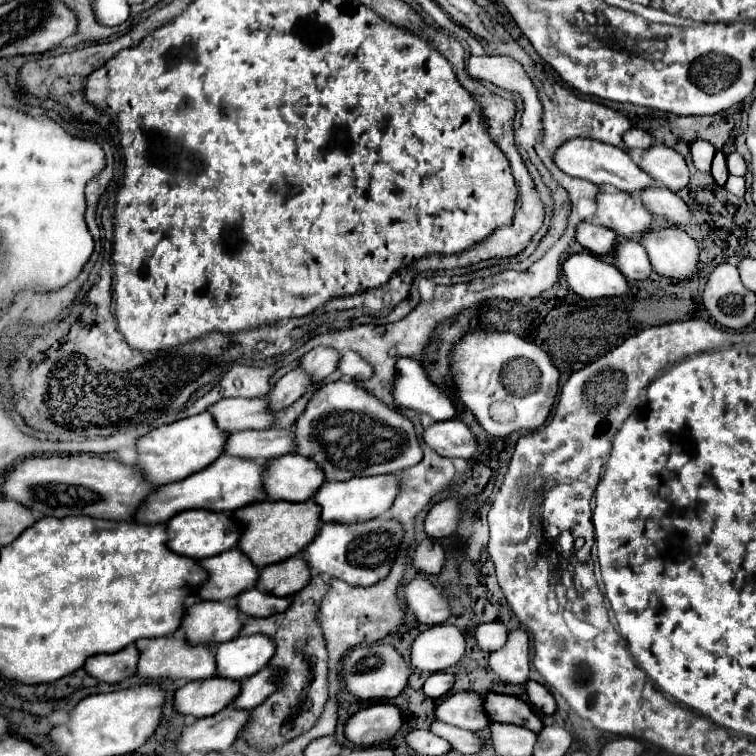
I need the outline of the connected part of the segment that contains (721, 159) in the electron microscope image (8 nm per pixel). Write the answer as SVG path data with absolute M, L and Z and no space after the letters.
M717 152L717 154L715 154L711 174L713 174L713 178L715 178L717 184L725 184L725 180L727 180L729 174L727 174L727 158L725 158L723 152Z

